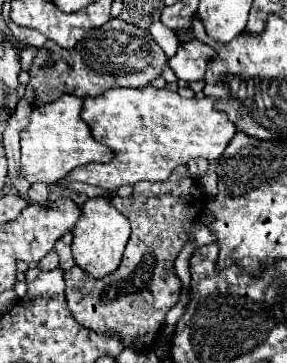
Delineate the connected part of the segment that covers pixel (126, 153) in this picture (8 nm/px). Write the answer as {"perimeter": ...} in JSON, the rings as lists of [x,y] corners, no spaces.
{"perimeter":[[[113,88],[103,92],[103,96],[97,98],[83,98],[83,108],[81,108],[81,118],[89,124],[91,134],[97,142],[109,146],[113,150],[113,160],[107,164],[85,164],[81,168],[75,168],[75,172],[69,172],[63,178],[63,184],[69,182],[85,182],[93,186],[101,186],[105,190],[115,192],[121,186],[133,186],[135,182],[141,180],[167,180],[173,168],[187,164],[191,158],[207,158],[215,160],[223,154],[225,146],[229,140],[235,136],[235,126],[227,118],[225,112],[215,108],[215,98],[183,98],[177,92],[171,92],[167,88]]]}

